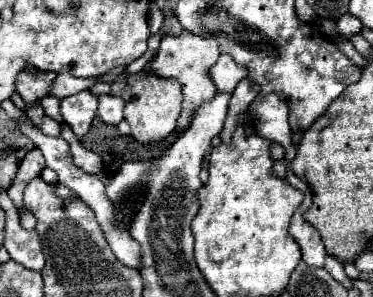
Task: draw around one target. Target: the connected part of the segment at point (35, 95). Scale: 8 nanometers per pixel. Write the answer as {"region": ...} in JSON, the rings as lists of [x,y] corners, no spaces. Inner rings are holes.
{"region":[[[20,72],[18,78],[16,78],[16,92],[22,96],[24,102],[36,102],[44,96],[50,94],[52,90],[52,82],[56,80],[56,72]]]}

